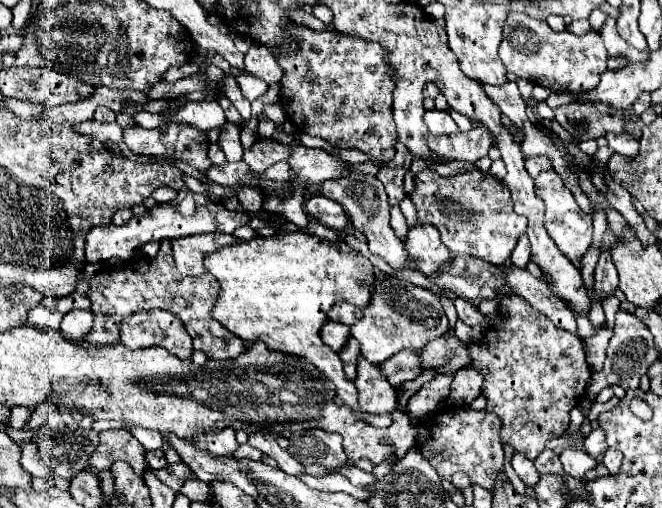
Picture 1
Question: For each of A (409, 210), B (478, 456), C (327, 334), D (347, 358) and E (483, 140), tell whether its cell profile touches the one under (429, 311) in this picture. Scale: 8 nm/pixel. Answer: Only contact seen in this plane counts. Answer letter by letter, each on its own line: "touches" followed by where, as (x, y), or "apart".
A: apart
B: apart
C: touches (342, 323)
D: touches (357, 342)
E: apart

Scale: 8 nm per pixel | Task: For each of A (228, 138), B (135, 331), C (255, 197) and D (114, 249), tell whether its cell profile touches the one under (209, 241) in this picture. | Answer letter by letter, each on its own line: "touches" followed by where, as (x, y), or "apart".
A: apart
B: apart
C: apart
D: touches (202, 233)

